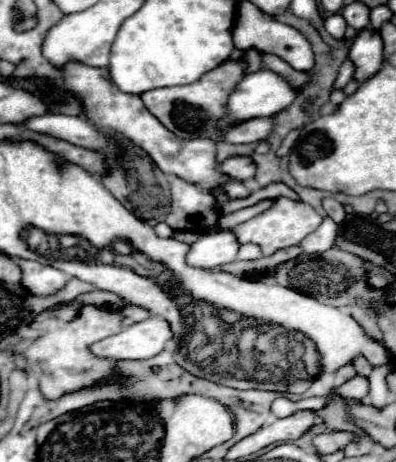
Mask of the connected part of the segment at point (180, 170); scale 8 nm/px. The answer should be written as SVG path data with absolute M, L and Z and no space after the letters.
M69 62L61 72L65 78L65 86L83 100L87 118L97 126L97 130L101 130L101 132L113 130L113 132L123 134L125 138L129 138L137 146L141 146L165 174L179 176L187 182L199 186L201 190L213 194L217 198L217 202L229 200L229 196L221 190L221 186L229 178L225 178L225 174L221 174L221 170L215 162L215 146L217 146L215 140L211 140L211 138L185 140L185 138L177 138L175 134L169 134L169 130L165 130L165 126L161 126L161 122L157 122L157 118L153 118L153 114L149 114L149 110L145 110L145 106L137 94L127 94L117 88L117 84L111 80L107 68L95 68L95 66L85 66L79 62Z

